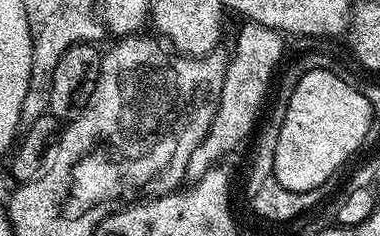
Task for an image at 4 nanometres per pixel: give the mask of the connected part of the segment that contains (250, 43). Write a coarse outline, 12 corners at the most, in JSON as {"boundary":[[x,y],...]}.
{"boundary":[[250,22],[186,179],[205,178],[251,131],[284,37]]}

